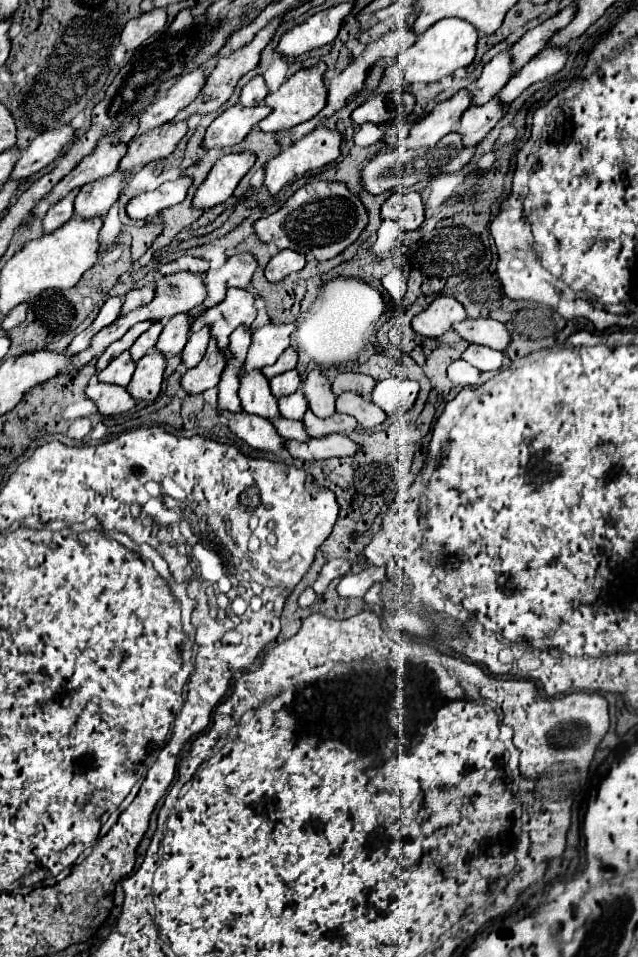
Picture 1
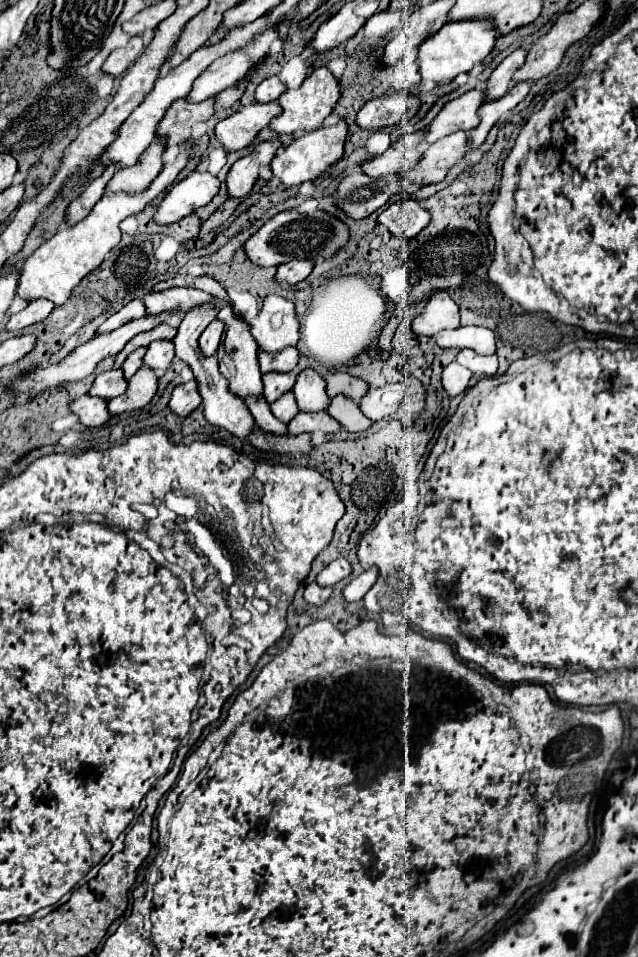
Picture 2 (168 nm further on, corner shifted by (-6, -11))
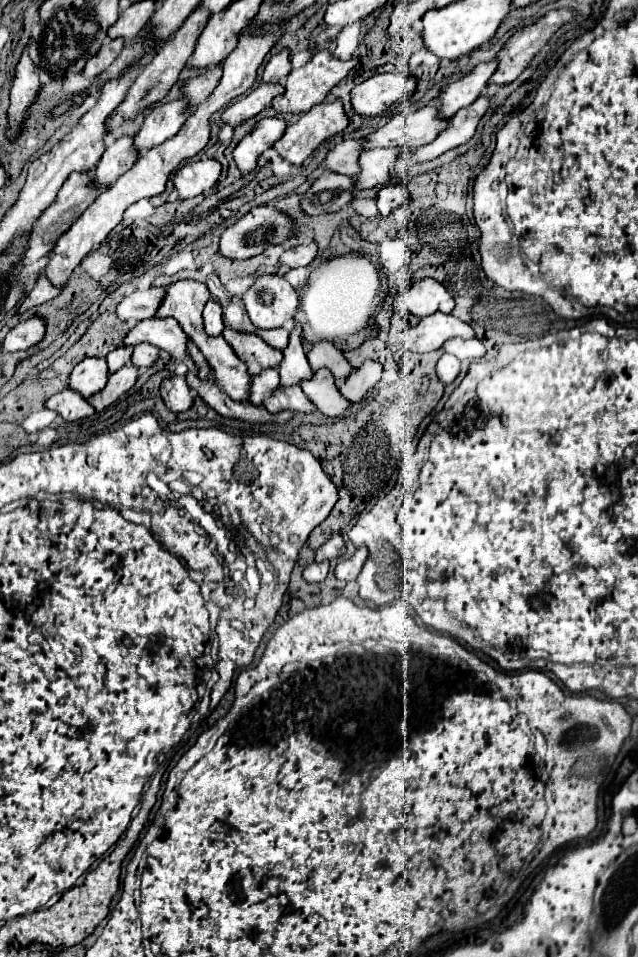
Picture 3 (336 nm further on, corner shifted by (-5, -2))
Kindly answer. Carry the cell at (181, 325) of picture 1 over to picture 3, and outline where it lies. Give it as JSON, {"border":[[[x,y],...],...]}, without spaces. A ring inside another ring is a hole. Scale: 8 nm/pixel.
{"border":[[[138,344],[132,354],[132,364],[138,368],[150,368],[158,360],[158,356],[160,348],[154,348],[152,344]]]}

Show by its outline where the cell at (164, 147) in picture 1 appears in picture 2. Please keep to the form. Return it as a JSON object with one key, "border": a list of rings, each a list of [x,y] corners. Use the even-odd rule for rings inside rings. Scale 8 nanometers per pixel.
{"border":[[[215,97],[201,103],[191,103],[187,99],[175,101],[175,105],[171,105],[167,115],[161,119],[157,135],[167,137],[167,147],[189,141],[193,125],[209,119],[215,113],[213,103],[215,103]]]}

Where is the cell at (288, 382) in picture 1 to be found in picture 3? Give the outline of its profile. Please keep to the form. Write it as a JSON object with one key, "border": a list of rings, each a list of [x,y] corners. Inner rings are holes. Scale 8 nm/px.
{"border":[[[228,328],[222,332],[226,342],[234,348],[238,358],[248,366],[248,372],[252,376],[258,376],[258,372],[264,372],[266,368],[278,368],[282,362],[282,352],[270,348],[260,336],[242,336],[240,332],[230,332]]]}

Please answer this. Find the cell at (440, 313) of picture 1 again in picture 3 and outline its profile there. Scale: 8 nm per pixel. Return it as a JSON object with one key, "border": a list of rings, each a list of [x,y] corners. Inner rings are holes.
{"border":[[[424,278],[416,282],[408,290],[406,304],[408,304],[408,310],[418,318],[426,318],[434,312],[450,314],[454,310],[452,294],[434,278]]]}

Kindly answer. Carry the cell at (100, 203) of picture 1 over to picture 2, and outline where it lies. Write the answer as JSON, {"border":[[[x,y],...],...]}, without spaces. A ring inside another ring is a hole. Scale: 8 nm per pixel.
{"border":[[[155,137],[155,141],[139,155],[139,161],[131,167],[119,169],[113,179],[107,185],[107,191],[129,191],[137,193],[141,189],[147,189],[149,183],[157,177],[159,169],[163,167],[163,151],[165,151],[165,137]]]}

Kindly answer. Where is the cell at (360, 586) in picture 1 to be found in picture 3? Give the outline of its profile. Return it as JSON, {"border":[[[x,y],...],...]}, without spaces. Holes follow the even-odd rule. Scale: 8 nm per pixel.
{"border":[[[358,548],[356,554],[348,560],[342,560],[338,566],[336,566],[336,578],[338,580],[344,580],[344,582],[350,582],[350,580],[356,580],[364,562],[368,558],[368,548]]]}

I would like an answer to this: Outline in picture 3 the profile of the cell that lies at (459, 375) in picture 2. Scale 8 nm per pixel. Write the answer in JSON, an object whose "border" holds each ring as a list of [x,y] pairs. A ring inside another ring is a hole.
{"border":[[[442,354],[442,358],[436,364],[436,372],[444,384],[450,384],[460,374],[460,360],[452,354]]]}

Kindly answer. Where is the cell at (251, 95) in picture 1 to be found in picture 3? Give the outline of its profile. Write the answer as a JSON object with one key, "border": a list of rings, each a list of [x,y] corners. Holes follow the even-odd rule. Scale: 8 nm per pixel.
{"border":[[[288,50],[278,52],[276,56],[272,56],[272,60],[266,64],[262,80],[268,84],[284,84],[286,76],[290,74],[290,58],[288,58]]]}

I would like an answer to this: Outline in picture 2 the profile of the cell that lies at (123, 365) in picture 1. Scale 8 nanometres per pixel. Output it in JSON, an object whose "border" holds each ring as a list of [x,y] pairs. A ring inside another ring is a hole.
{"border":[[[111,369],[95,377],[89,395],[101,397],[101,399],[113,399],[117,395],[123,395],[127,389],[127,381],[123,379],[121,369]]]}

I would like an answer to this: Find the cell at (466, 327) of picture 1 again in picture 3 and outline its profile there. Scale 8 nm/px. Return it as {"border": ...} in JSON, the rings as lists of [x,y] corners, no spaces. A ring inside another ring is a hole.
{"border":[[[432,314],[422,318],[416,326],[408,328],[408,340],[412,352],[432,352],[442,348],[442,344],[450,338],[474,338],[474,328],[452,316],[452,314]]]}

